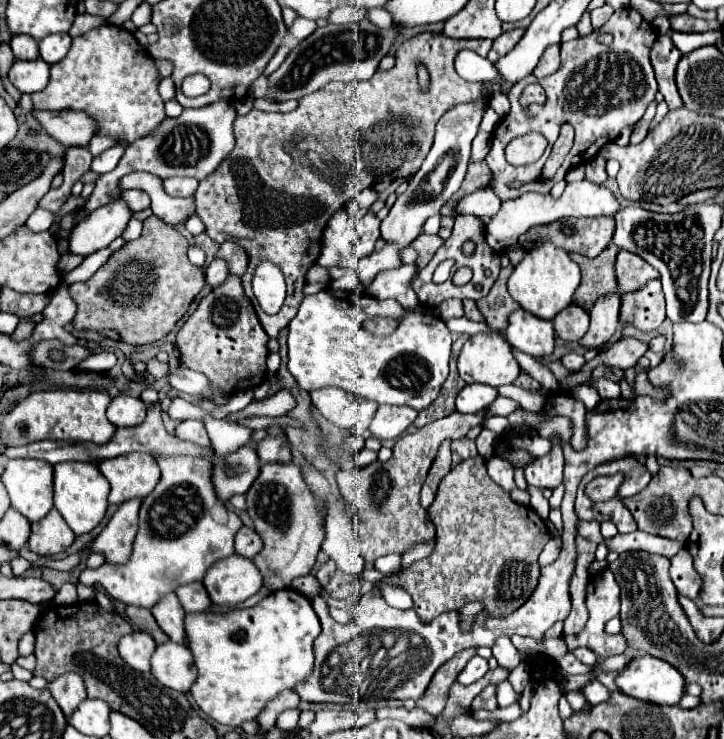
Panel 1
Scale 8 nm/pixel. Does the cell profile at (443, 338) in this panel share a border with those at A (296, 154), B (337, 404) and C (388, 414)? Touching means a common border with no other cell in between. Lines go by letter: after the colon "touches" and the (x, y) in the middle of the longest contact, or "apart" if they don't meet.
A: touches (296, 311)
B: touches (348, 392)
C: touches (403, 405)

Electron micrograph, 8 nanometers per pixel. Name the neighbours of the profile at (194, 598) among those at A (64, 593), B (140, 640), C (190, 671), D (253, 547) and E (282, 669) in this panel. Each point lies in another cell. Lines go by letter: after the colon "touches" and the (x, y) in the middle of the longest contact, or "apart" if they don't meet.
A: apart
B: apart
C: apart
D: apart
E: touches (196, 611)

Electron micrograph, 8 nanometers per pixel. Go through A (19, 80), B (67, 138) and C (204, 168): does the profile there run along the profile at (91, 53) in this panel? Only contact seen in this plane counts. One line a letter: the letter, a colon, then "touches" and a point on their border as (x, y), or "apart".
A: touches (46, 85)
B: touches (70, 110)
C: touches (148, 134)

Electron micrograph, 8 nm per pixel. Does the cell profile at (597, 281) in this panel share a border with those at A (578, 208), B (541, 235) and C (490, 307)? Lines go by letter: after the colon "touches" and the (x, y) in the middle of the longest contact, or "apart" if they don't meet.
A: apart
B: touches (589, 256)
C: apart

